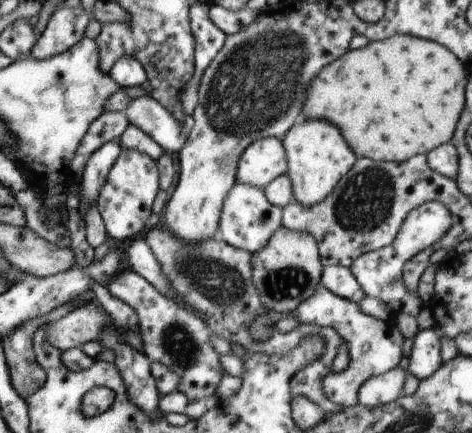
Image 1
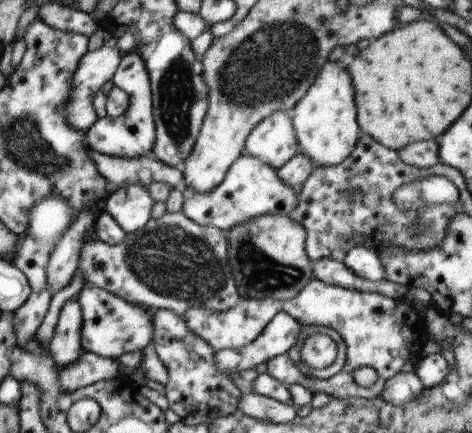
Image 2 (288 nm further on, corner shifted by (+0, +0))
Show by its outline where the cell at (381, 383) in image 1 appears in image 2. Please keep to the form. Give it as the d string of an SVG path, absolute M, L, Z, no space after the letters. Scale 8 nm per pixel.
M399 372L395 376L391 376L381 390L381 400L393 404L393 406L403 406L411 400L415 400L421 392L423 392L423 382L417 378L415 372Z

